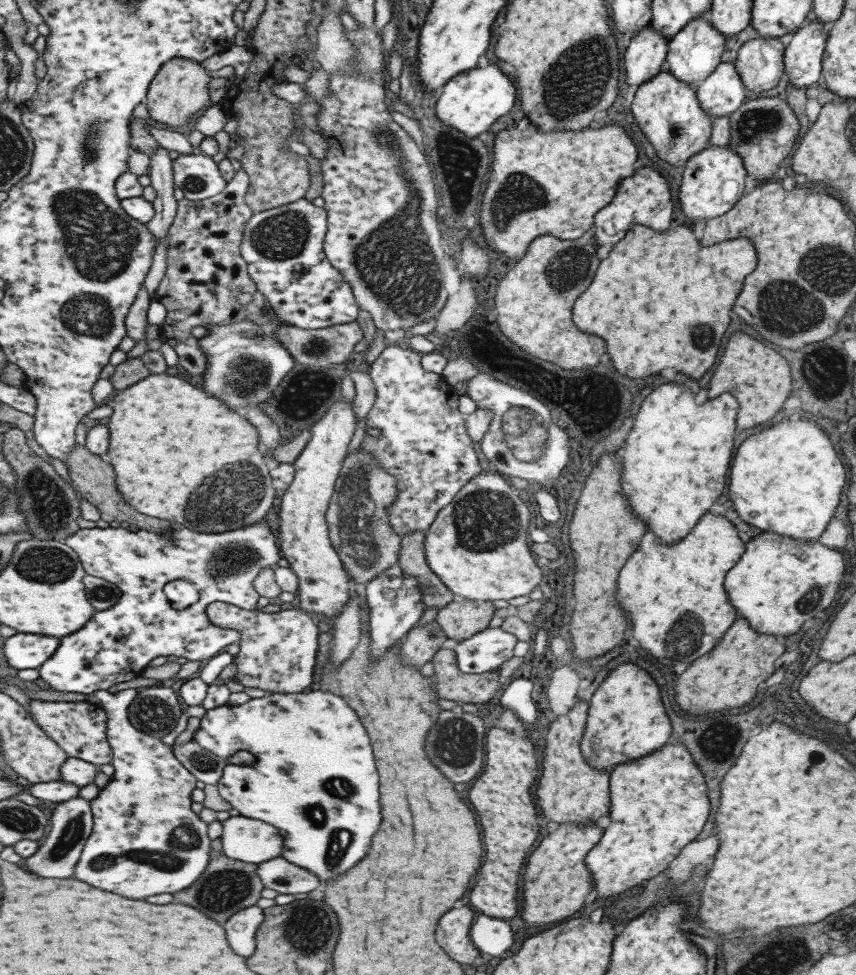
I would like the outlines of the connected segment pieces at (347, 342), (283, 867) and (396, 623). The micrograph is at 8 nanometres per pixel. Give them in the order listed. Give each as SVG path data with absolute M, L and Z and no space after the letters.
M355 321L318 329L304 329L285 324L276 330L274 335L278 343L281 343L287 349L294 362L317 368L343 364L352 354L353 346L362 339L361 329Z
M280 856L257 865L257 877L263 888L274 890L278 894L305 894L315 890L319 884L313 873Z
M383 573L362 586L368 604L369 658L377 660L387 648L403 640L406 632L416 626L423 613L420 588L414 576L385 577Z

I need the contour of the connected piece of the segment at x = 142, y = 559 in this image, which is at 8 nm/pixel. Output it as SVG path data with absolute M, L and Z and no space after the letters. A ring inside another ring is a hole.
M265 519L229 532L199 533L172 524L173 532L159 535L137 530L130 532L124 525L108 528L77 530L64 543L77 554L86 575L102 578L118 586L120 597L115 605L102 611L95 611L88 622L79 630L58 639L55 652L37 668L38 678L48 684L51 690L78 692L91 695L97 690L106 690L117 684L140 676L147 664L159 656L183 657L186 661L201 661L212 658L223 651L228 644L237 643L239 633L232 628L221 628L207 620L205 609L211 603L227 603L243 610L255 609L259 595L252 582L262 568L277 566L282 562L280 550L275 546L275 534L269 530ZM171 580L185 580L195 584L199 598L182 610L171 607L161 588Z

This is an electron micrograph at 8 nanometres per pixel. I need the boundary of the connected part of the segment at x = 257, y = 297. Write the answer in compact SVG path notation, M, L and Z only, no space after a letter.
M235 165L233 178L219 195L203 200L187 200L185 196L176 200L176 213L166 232L165 272L153 294L153 300L166 308L160 334L177 354L177 366L199 378L206 356L190 333L193 326L226 325L247 319L260 323L266 312L267 302L249 278L238 249L244 224L253 214L244 203L248 187L247 174Z

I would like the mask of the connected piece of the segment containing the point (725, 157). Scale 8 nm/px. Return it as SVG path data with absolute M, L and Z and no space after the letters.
M728 145L710 146L690 156L684 164L681 181L674 186L675 202L687 220L711 220L727 212L742 197L745 169L741 157Z

